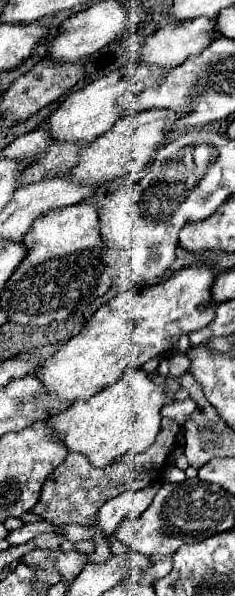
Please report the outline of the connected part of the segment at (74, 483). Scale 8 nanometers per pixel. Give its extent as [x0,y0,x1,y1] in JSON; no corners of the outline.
[31,419,181,527]

